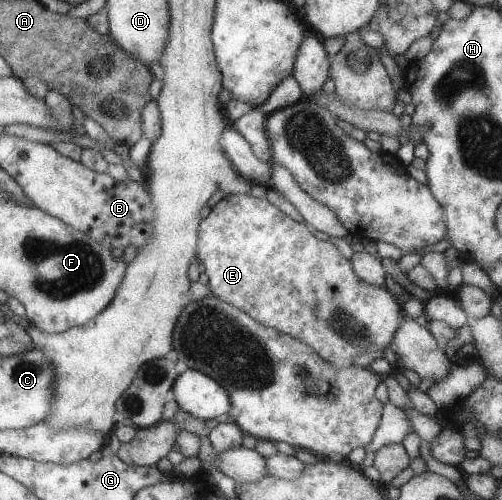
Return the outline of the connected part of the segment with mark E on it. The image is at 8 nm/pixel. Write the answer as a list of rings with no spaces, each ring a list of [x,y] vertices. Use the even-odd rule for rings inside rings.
[[[226,194],[223,199],[220,199],[213,207],[210,208],[208,215],[200,220],[198,224],[198,233],[196,241],[195,259],[202,263],[206,277],[208,277],[208,288],[218,299],[222,299],[229,303],[232,307],[236,307],[240,311],[249,315],[254,321],[262,323],[263,326],[274,328],[276,331],[284,335],[290,335],[292,339],[298,339],[300,343],[304,343],[310,347],[320,359],[324,359],[326,363],[330,363],[332,367],[360,367],[370,369],[370,363],[375,359],[384,357],[383,351],[386,347],[391,348],[392,335],[398,325],[400,325],[400,316],[404,314],[399,301],[385,286],[376,287],[364,283],[362,279],[353,272],[350,260],[329,240],[317,239],[308,231],[308,227],[301,223],[292,220],[289,216],[282,213],[276,206],[270,204],[266,198],[256,198],[251,194]]]

